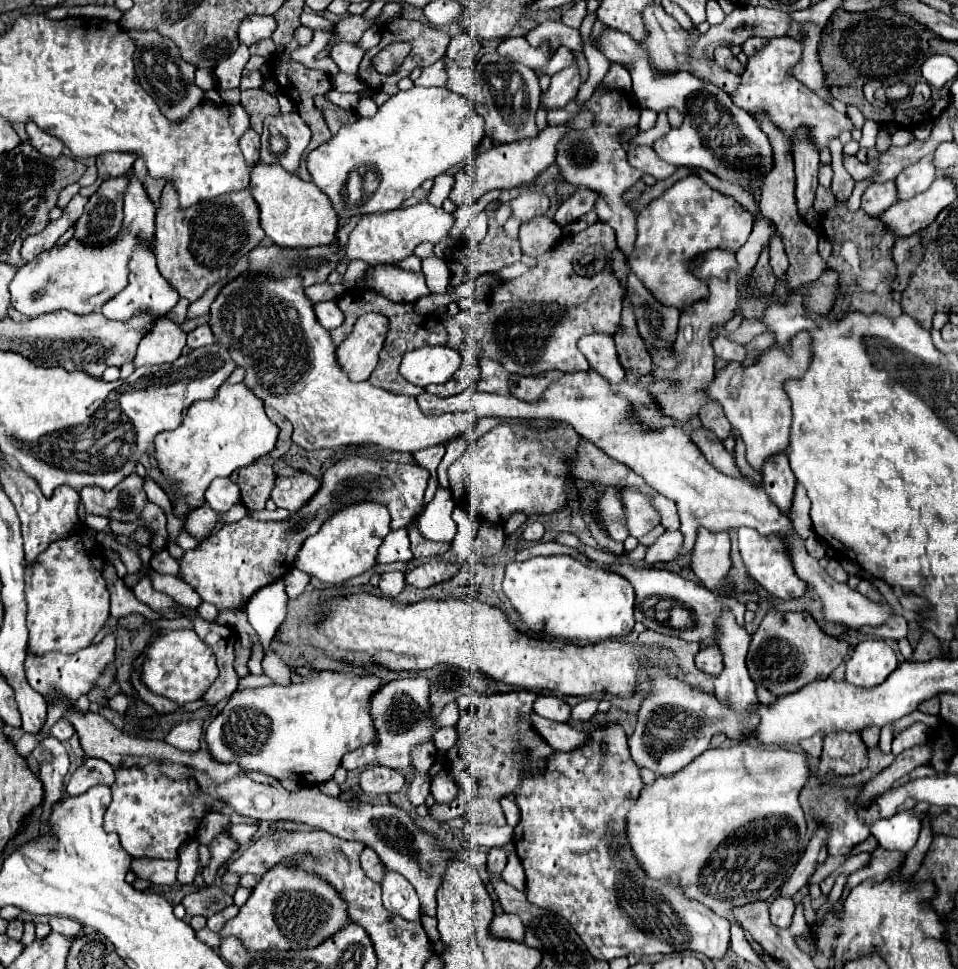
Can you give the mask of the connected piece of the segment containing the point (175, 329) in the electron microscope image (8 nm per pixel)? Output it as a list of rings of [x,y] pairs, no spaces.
[[[157,318],[141,338],[133,364],[139,368],[145,364],[175,362],[185,348],[185,338],[187,332],[179,324],[169,318]]]

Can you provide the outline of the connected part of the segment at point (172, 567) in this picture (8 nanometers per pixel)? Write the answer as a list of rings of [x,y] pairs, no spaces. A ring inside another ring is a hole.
[[[167,550],[159,554],[154,554],[150,561],[151,568],[162,574],[177,574],[179,571],[179,561],[175,560]]]

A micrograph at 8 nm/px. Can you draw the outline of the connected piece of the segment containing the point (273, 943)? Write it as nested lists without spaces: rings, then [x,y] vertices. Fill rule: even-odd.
[[[301,852],[273,866],[261,876],[249,900],[239,908],[239,914],[225,922],[223,930],[211,932],[205,926],[195,932],[197,938],[207,942],[215,952],[219,950],[223,938],[229,936],[239,938],[249,952],[303,950],[329,940],[333,934],[337,934],[337,930],[341,930],[341,926],[349,924],[349,914],[345,910],[347,902],[317,872],[309,872],[299,866],[307,858],[311,858],[311,854]]]

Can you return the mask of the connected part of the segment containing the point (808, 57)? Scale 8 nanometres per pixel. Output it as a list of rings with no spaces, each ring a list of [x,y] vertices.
[[[805,22],[803,24],[803,32],[807,36],[807,40],[803,42],[803,60],[793,68],[793,76],[803,82],[809,90],[813,90],[823,102],[829,104],[831,98],[831,90],[825,84],[825,74],[823,74],[823,66],[817,58],[817,44],[819,44],[819,36],[821,36],[821,28],[815,24]]]

